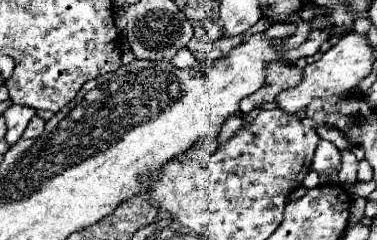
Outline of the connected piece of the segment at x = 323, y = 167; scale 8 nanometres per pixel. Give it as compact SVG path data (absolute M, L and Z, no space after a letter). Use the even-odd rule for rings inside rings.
M320 139L320 145L316 147L312 169L318 171L318 173L340 169L340 151L336 149L334 143L330 143L326 139Z

